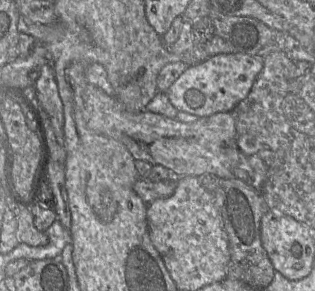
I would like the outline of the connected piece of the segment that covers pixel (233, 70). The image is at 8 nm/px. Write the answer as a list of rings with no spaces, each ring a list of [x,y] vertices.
[[[243,53],[214,55],[197,65],[187,67],[166,94],[178,111],[187,112],[199,118],[219,112],[231,112],[248,96],[262,69],[263,58],[255,58]]]

